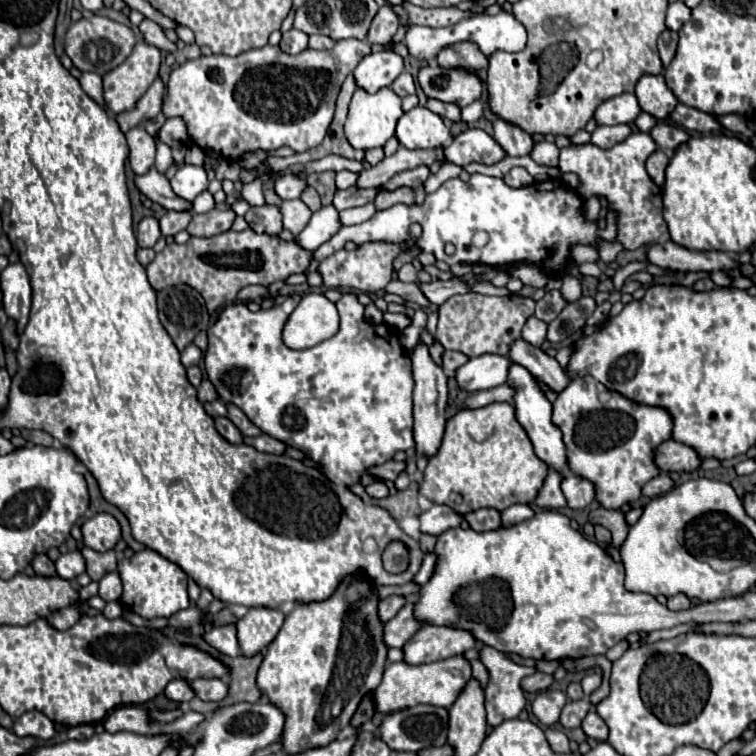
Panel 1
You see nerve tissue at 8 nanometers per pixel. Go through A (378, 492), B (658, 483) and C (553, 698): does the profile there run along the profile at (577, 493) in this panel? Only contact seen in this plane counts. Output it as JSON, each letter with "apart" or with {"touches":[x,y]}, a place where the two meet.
{"A":"apart","B":"apart","C":"apart"}

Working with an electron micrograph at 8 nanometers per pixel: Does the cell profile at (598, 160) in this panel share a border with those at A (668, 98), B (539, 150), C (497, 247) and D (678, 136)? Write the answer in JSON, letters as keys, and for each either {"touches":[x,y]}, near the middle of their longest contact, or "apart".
{"A":"apart","B":{"touches":[558,157]},"C":{"touches":[616,220]},"D":{"touches":[653,139]}}

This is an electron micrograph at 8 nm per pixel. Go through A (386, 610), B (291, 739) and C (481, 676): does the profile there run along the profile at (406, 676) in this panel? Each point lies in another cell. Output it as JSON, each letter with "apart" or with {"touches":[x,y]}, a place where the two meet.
{"A":"apart","B":{"touches":[382,677]},"C":{"touches":[470,669]}}

